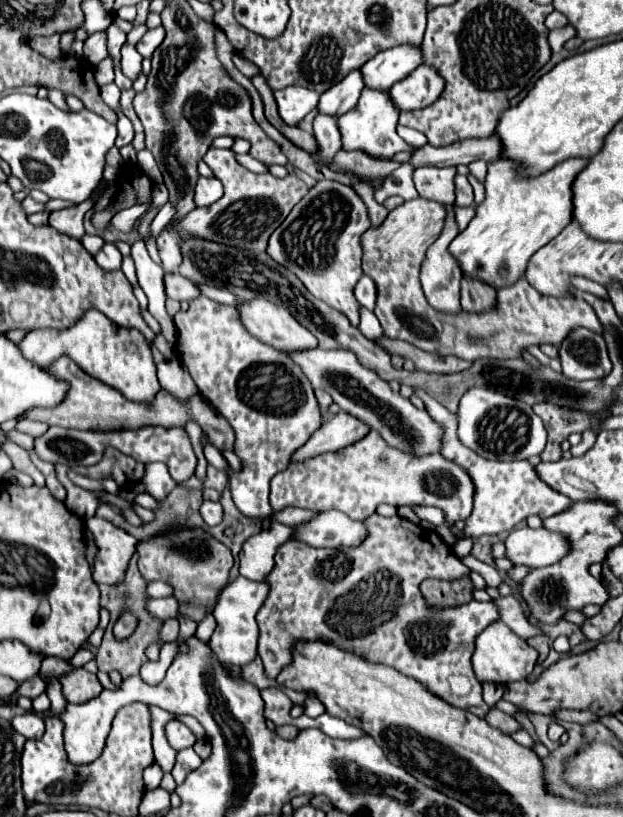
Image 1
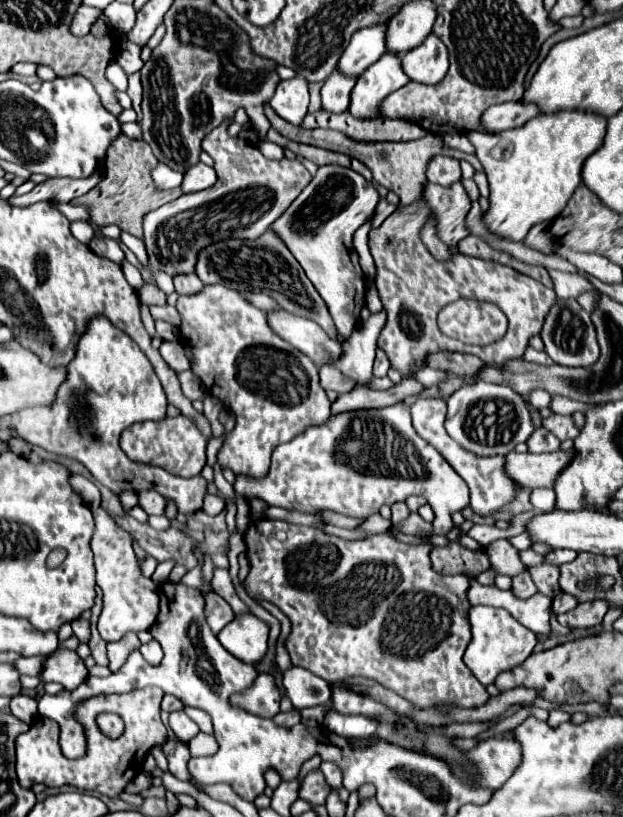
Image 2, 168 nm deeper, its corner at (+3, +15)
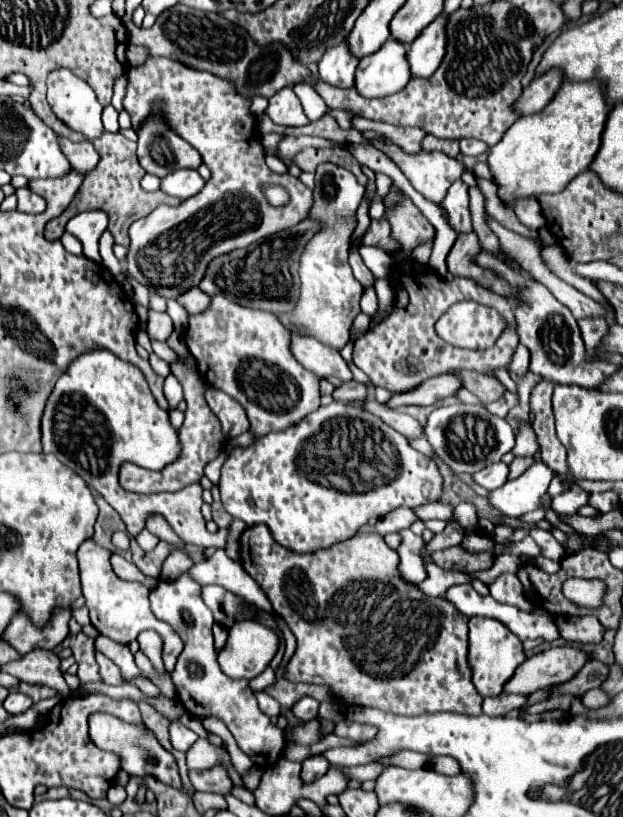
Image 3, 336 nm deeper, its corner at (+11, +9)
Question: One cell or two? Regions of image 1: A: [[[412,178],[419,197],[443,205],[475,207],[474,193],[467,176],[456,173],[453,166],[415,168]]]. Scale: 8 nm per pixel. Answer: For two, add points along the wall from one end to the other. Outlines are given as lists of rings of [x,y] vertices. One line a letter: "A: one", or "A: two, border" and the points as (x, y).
A: two, border (456, 173), (453, 179), (455, 204)

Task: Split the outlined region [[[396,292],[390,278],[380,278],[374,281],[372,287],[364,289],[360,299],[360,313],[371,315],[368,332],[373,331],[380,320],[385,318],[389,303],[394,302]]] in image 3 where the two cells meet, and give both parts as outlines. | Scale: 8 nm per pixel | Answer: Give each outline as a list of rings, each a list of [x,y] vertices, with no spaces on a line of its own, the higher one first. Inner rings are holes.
[[[389,277],[377,279],[372,286],[376,291],[378,306],[377,311],[371,315],[368,332],[373,331],[380,320],[385,318],[387,306],[389,303],[393,303],[394,298],[396,298],[396,292]]]
[[[368,287],[364,289],[362,297],[360,299],[360,313],[365,313],[366,315],[372,315],[377,311],[377,295],[375,288]]]

